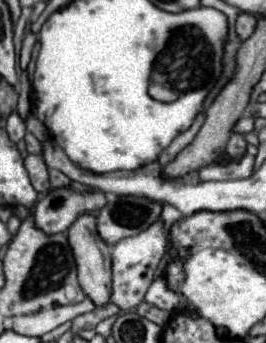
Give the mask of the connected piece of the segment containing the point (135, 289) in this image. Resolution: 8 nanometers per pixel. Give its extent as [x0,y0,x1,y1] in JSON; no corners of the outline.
[110,222,168,310]

